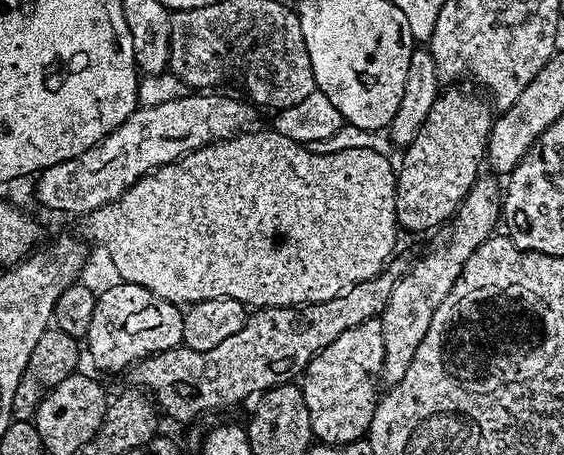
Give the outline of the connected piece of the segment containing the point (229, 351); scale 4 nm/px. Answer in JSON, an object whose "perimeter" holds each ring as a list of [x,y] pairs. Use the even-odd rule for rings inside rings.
{"perimeter":[[[394,257],[376,277],[360,281],[328,301],[304,303],[301,307],[263,307],[247,314],[240,333],[232,333],[216,349],[197,351],[179,345],[149,355],[129,368],[135,388],[145,389],[155,404],[174,419],[186,423],[217,407],[234,407],[246,398],[257,396],[280,383],[291,382],[340,333],[356,329],[369,319],[377,319],[388,305],[388,297],[408,270],[407,260]],[[147,387],[147,388],[146,388]],[[166,410],[166,411],[165,411]]]}

